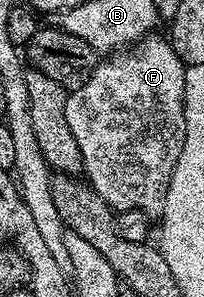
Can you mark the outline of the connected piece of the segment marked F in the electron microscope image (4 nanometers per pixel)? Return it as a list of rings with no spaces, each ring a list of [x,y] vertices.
[[[154,33],[136,43],[135,49],[122,49],[98,62],[83,85],[72,88],[65,96],[67,125],[75,133],[81,150],[81,166],[90,187],[104,197],[105,202],[127,205],[132,201],[131,189],[137,183],[157,183],[153,175],[165,175],[169,163],[179,161],[185,136],[185,68],[168,38]]]

